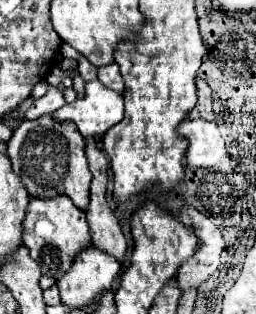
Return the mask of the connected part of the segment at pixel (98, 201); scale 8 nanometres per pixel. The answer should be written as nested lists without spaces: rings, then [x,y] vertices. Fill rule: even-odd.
[[[87,141],[85,153],[89,159],[89,169],[93,173],[91,203],[87,209],[87,223],[91,229],[93,245],[123,261],[127,251],[127,241],[107,201],[107,157],[101,149],[97,149],[95,141]]]

